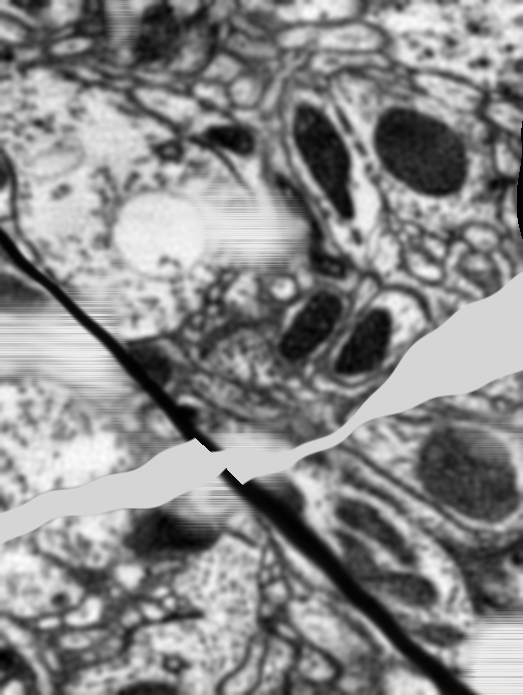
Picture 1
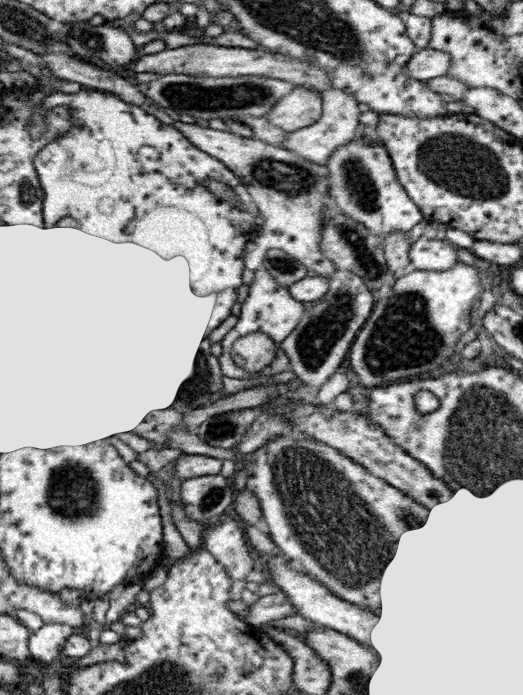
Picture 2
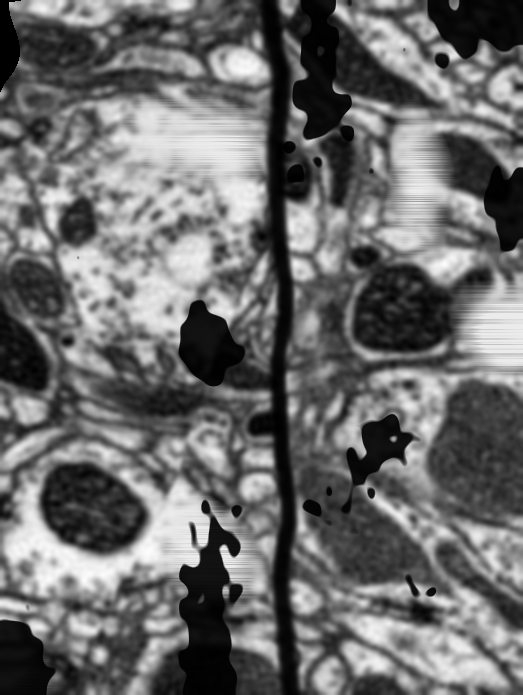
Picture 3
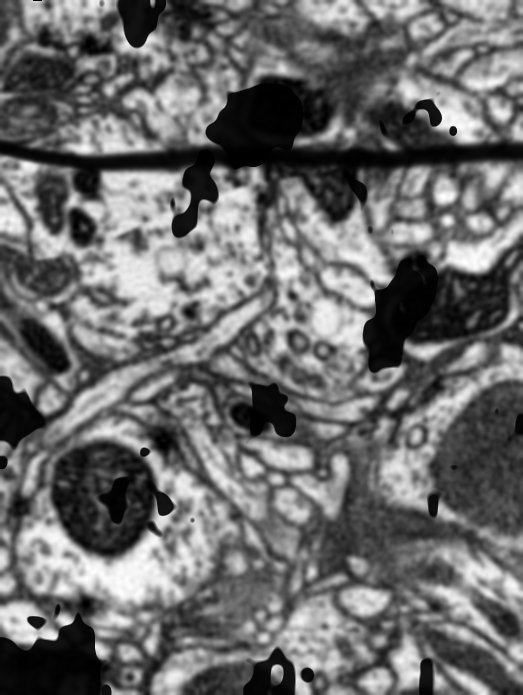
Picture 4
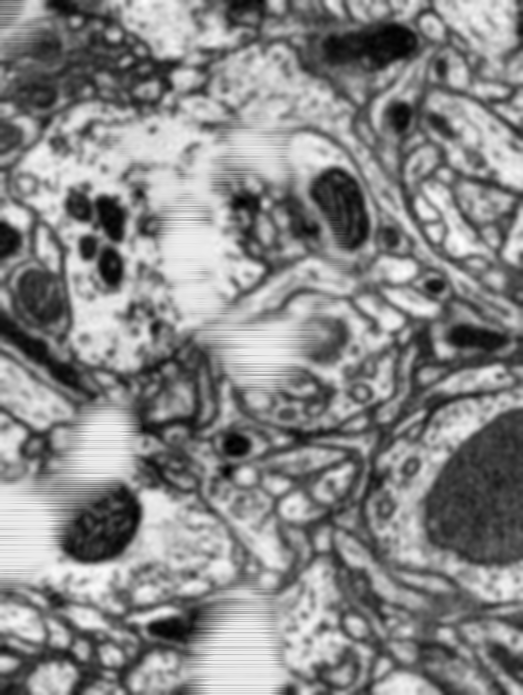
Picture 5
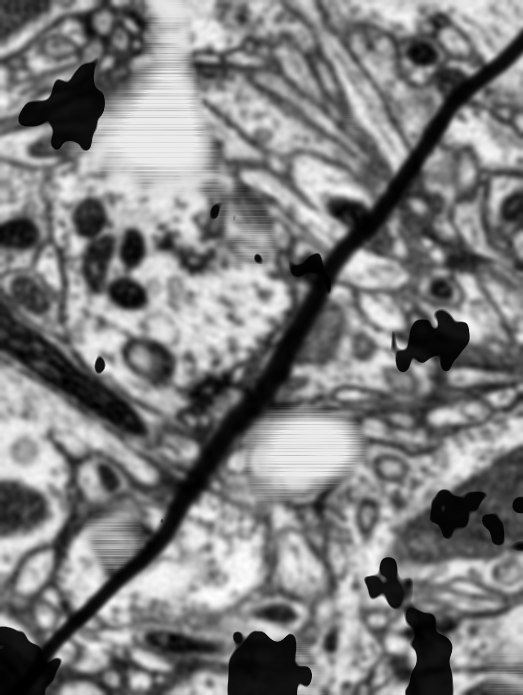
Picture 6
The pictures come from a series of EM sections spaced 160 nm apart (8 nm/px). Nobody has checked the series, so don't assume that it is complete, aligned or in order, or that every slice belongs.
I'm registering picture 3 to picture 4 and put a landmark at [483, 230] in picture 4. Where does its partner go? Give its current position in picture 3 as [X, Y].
[459, 232]

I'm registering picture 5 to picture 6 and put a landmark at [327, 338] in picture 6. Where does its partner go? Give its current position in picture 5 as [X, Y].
[351, 357]

